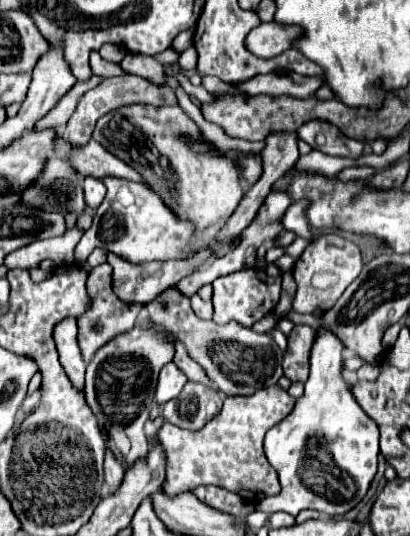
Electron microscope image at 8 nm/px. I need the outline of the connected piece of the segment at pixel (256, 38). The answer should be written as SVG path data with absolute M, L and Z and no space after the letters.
M262 22L258 28L250 30L246 36L246 50L258 58L272 58L292 48L292 42L300 36L300 28L295 25L275 26Z

